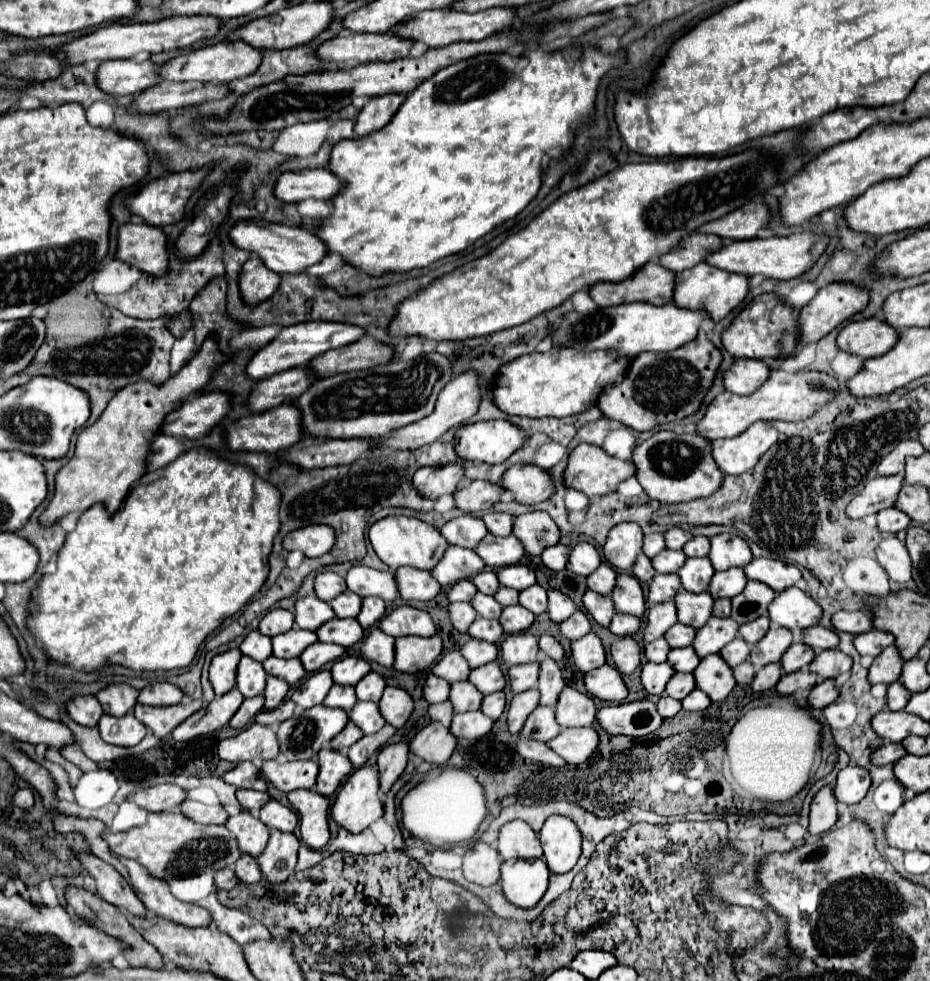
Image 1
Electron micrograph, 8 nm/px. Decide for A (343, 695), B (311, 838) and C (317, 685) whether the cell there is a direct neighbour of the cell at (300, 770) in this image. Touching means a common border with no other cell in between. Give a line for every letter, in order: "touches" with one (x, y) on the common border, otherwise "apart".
A: apart
B: touches (300, 788)
C: apart

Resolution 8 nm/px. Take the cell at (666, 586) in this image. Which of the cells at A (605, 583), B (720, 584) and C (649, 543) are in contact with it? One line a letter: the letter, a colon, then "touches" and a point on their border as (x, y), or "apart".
A: apart
B: apart
C: apart

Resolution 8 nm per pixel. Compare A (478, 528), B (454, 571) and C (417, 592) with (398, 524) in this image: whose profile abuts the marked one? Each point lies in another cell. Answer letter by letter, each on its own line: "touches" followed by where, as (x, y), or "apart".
A: touches (443, 537)
B: touches (440, 558)
C: touches (412, 567)

